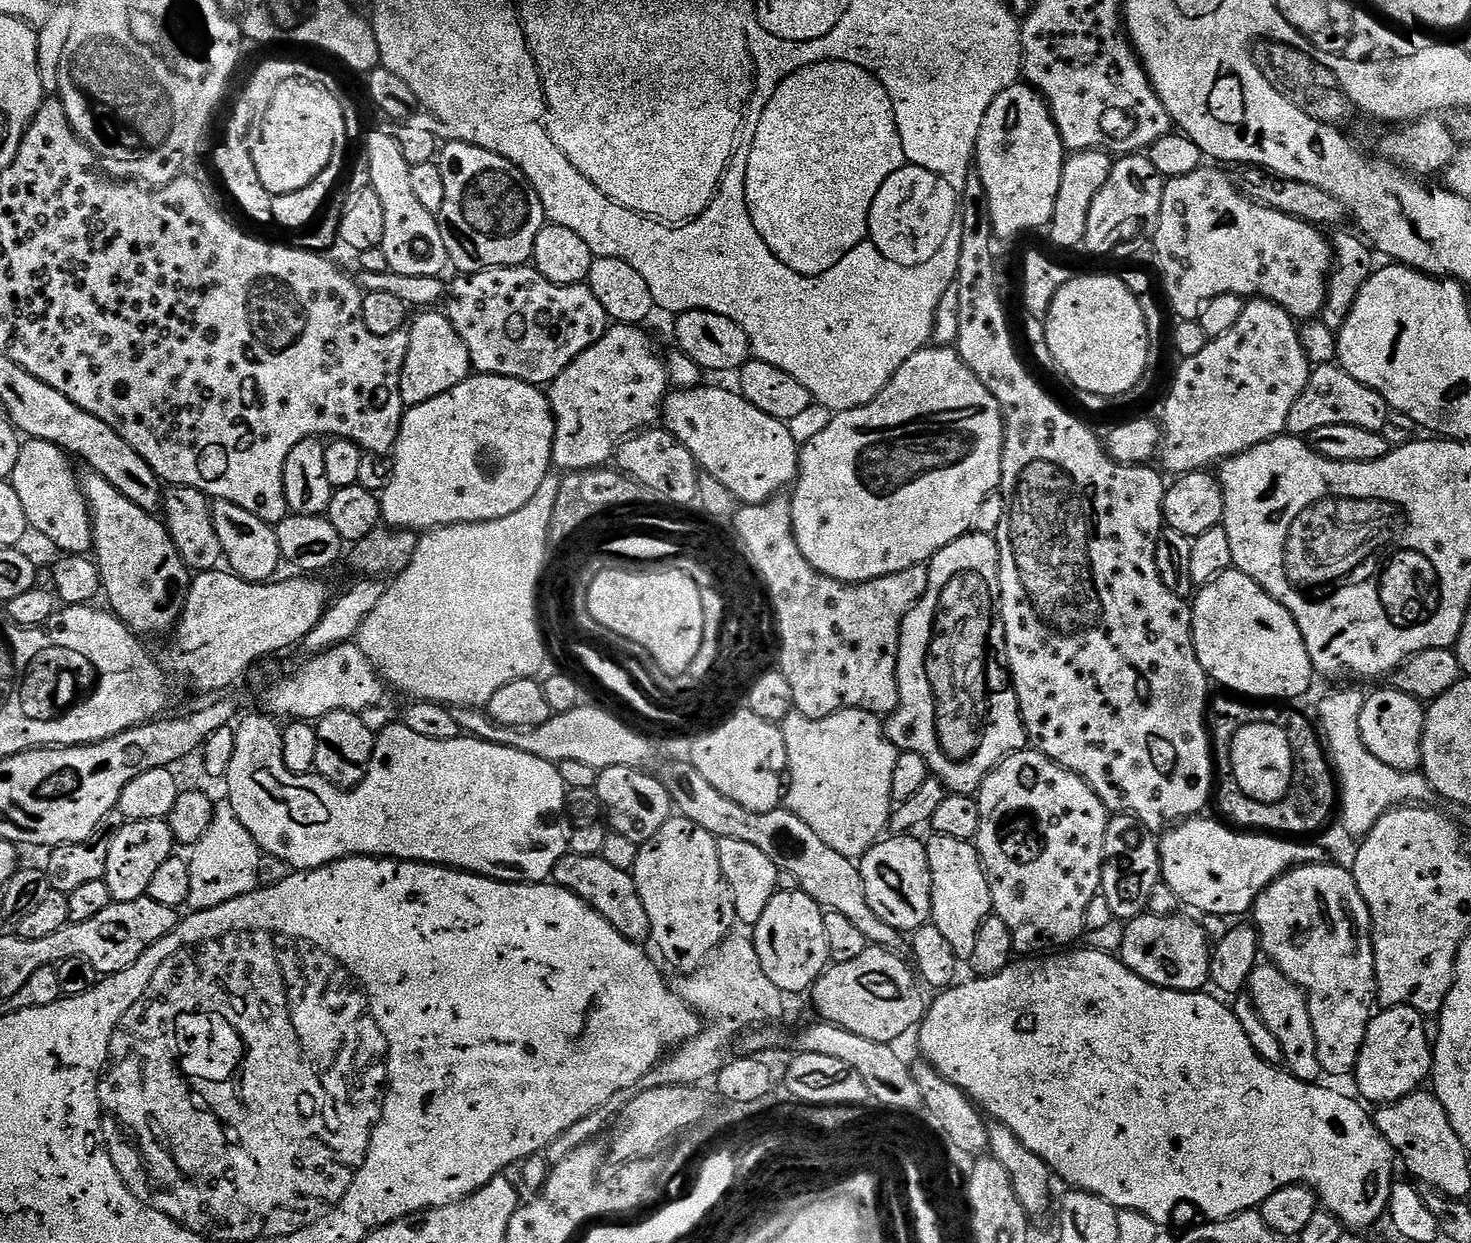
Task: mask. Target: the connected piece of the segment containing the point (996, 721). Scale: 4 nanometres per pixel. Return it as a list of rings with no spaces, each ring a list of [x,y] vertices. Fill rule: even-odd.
[[[970,531],[962,538],[950,542],[927,565],[928,589],[926,594],[906,614],[900,631],[900,650],[898,656],[898,694],[900,704],[886,720],[886,731],[888,740],[901,752],[913,752],[922,754],[926,758],[928,770],[931,775],[937,776],[945,784],[949,793],[962,792],[965,794],[976,794],[980,791],[980,785],[986,777],[1001,764],[1006,757],[1016,752],[1023,752],[1029,747],[1028,732],[1020,717],[1020,703],[1018,694],[1012,685],[1012,676],[1008,672],[1008,665],[1004,659],[1006,650],[1006,638],[1004,637],[1004,623],[1000,617],[1000,547],[996,544],[995,535],[987,532]]]

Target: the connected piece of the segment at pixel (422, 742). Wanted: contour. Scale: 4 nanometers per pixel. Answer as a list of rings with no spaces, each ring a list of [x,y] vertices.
[[[263,715],[248,716],[235,725],[234,759],[230,762],[230,770],[226,777],[226,785],[228,784],[226,800],[232,805],[234,814],[238,814],[238,820],[250,830],[261,853],[268,855],[269,852],[274,859],[289,864],[289,869],[321,868],[333,864],[336,860],[345,860],[347,856],[383,856],[390,860],[417,860],[420,864],[443,864],[446,868],[459,868],[462,872],[473,872],[475,876],[505,880],[508,884],[542,884],[551,877],[559,860],[570,851],[568,831],[564,828],[566,789],[560,777],[559,767],[548,760],[534,758],[534,754],[526,754],[522,750],[477,740],[467,734],[462,734],[450,742],[434,742],[434,738],[422,738],[422,734],[414,734],[414,730],[407,728],[403,722],[392,722],[377,735],[374,754],[364,781],[356,788],[345,790],[335,788],[329,780],[323,780],[318,774],[301,774],[289,770],[282,756],[284,733],[281,725],[276,725],[279,723],[271,715]]]

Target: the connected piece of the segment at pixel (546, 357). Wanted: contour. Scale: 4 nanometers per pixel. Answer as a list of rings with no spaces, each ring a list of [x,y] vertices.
[[[528,264],[484,268],[480,272],[457,277],[450,284],[446,315],[458,330],[462,342],[466,342],[472,355],[473,369],[486,376],[505,376],[537,386],[551,385],[558,374],[562,374],[562,370],[566,370],[566,366],[582,354],[582,350],[594,346],[594,342],[598,342],[598,338],[602,338],[610,327],[602,302],[587,283],[555,284]]]

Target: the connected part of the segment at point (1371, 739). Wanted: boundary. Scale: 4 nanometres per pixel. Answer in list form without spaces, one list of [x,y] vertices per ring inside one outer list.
[[[1385,686],[1373,696],[1369,695],[1362,706],[1360,719],[1362,742],[1366,742],[1366,750],[1370,750],[1374,758],[1386,762],[1386,766],[1394,766],[1394,770],[1417,771],[1421,767],[1425,711],[1425,705],[1409,692],[1400,692],[1391,686]]]

